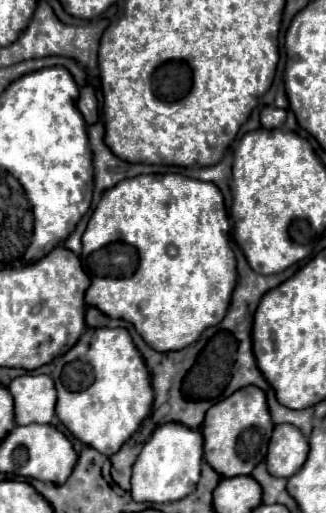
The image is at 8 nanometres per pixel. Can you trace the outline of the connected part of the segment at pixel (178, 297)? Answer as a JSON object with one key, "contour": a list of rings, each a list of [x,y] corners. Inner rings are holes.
{"contour":[[[145,174],[121,180],[121,184],[109,188],[103,194],[93,216],[89,218],[87,230],[83,234],[81,260],[89,272],[87,258],[95,250],[111,242],[125,242],[131,244],[137,254],[137,270],[127,278],[95,276],[89,272],[89,276],[101,280],[91,280],[91,286],[85,292],[85,302],[99,308],[109,318],[123,318],[131,322],[143,340],[147,344],[153,344],[157,352],[185,348],[193,344],[193,340],[197,340],[197,336],[201,336],[207,326],[218,325],[227,312],[237,280],[235,254],[229,239],[231,229],[223,196],[213,182],[201,182],[181,174]],[[171,244],[177,248],[177,256],[167,254],[167,248]]]}

